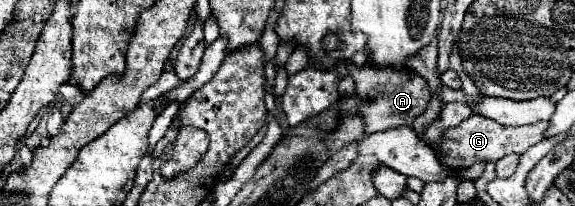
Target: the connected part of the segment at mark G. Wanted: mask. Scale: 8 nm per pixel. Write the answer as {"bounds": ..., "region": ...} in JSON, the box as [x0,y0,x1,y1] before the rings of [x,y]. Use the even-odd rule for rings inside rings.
{"bounds":[442,114,550,166],"region":[[[472,114],[466,122],[458,128],[450,128],[446,132],[446,140],[442,142],[442,152],[446,152],[446,162],[450,166],[474,166],[476,162],[496,162],[508,154],[524,154],[530,146],[544,140],[544,132],[548,130],[550,122],[536,122],[530,126],[502,126],[490,118]]]}

